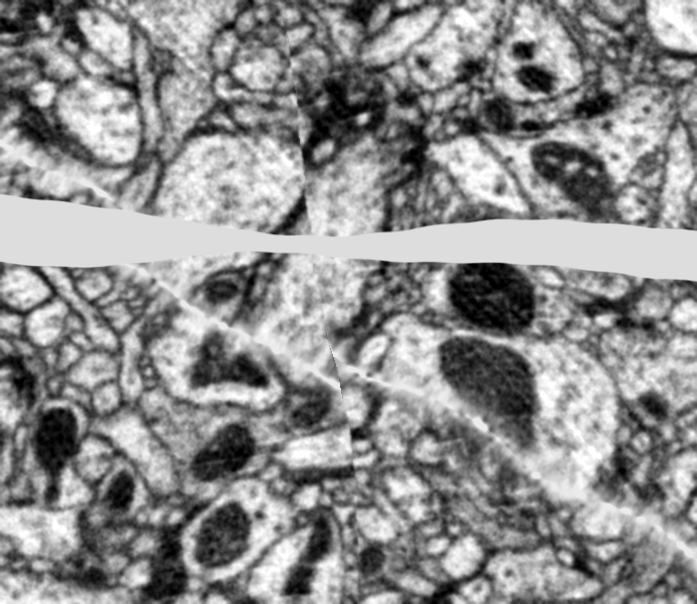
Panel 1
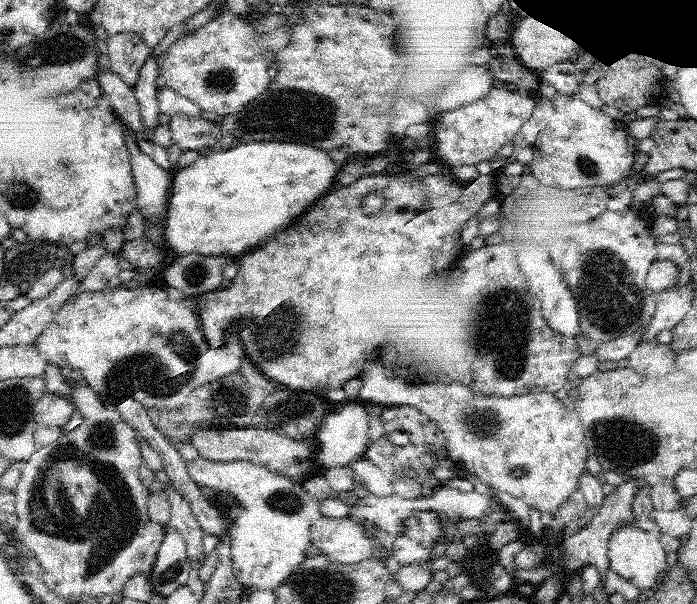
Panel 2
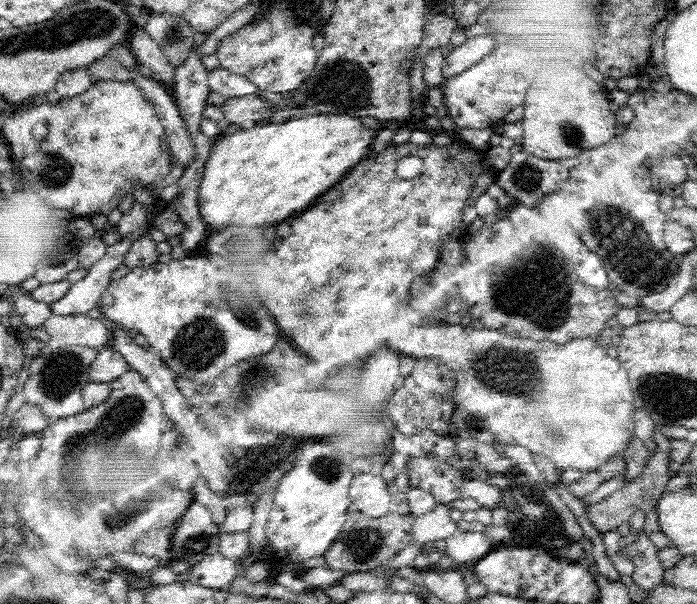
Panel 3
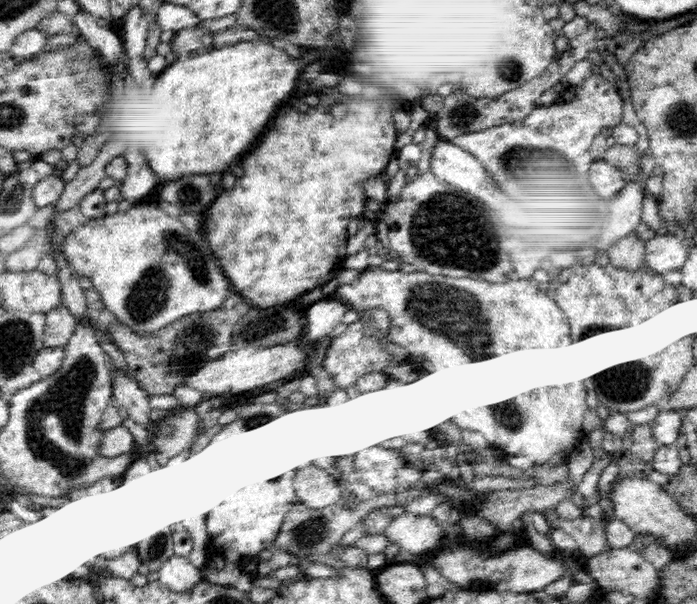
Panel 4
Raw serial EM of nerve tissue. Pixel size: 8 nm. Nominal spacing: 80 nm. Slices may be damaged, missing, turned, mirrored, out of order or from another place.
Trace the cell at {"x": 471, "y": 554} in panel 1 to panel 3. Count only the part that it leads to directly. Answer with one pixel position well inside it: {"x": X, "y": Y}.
{"x": 465, "y": 547}

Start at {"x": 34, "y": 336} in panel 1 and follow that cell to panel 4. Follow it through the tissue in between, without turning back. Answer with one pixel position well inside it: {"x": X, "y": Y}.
{"x": 15, "y": 206}

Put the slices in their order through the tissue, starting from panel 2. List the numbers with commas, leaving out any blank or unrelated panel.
2, 3, 4, 1

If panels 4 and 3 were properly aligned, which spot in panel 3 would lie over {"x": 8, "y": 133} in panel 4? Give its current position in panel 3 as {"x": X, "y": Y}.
{"x": 51, "y": 187}

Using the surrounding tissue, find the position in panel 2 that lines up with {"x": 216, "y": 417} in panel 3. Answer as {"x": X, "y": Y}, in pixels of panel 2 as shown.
{"x": 182, "y": 437}

